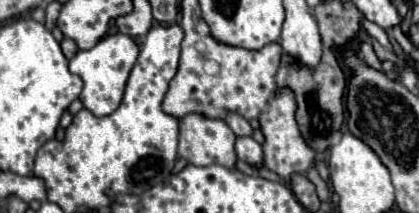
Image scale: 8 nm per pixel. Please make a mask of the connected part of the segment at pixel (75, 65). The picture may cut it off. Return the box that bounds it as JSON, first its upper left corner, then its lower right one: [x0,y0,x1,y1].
[69,33,139,117]

